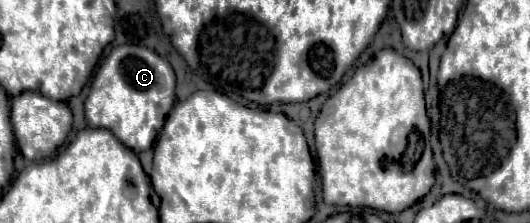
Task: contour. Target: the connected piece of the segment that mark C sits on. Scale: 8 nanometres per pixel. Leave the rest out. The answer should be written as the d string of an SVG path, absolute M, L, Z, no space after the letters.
M122 44L112 48L108 58L102 62L98 68L92 84L90 84L90 94L84 102L86 108L86 122L92 128L108 128L124 146L132 148L134 152L144 152L154 146L154 140L158 138L164 120L168 112L172 110L174 104L174 86L176 86L176 76L168 60L160 58L154 50L146 46L136 46L136 44Z

